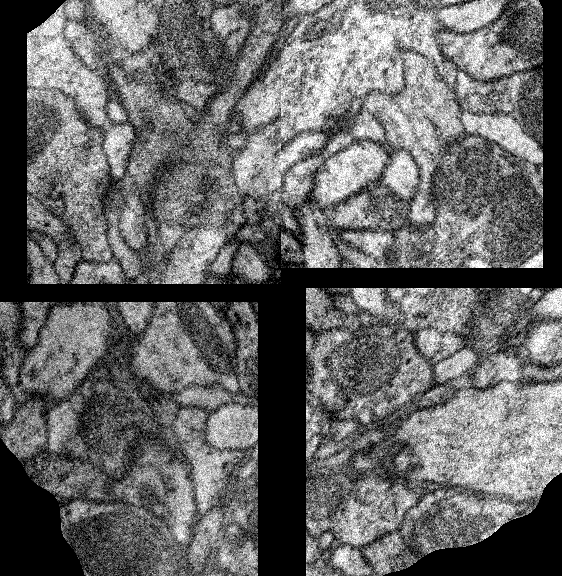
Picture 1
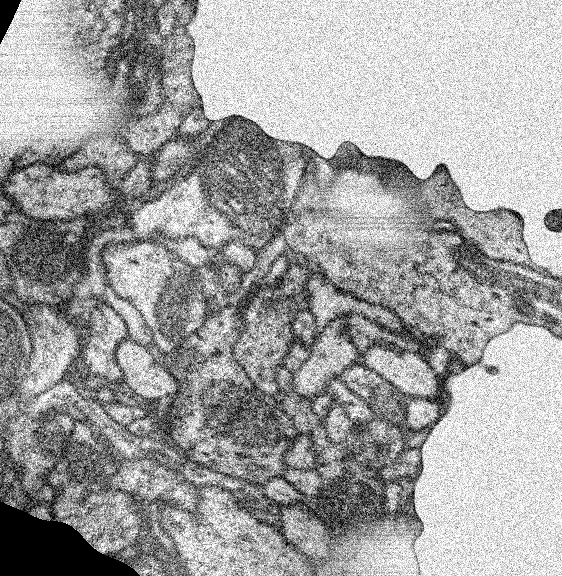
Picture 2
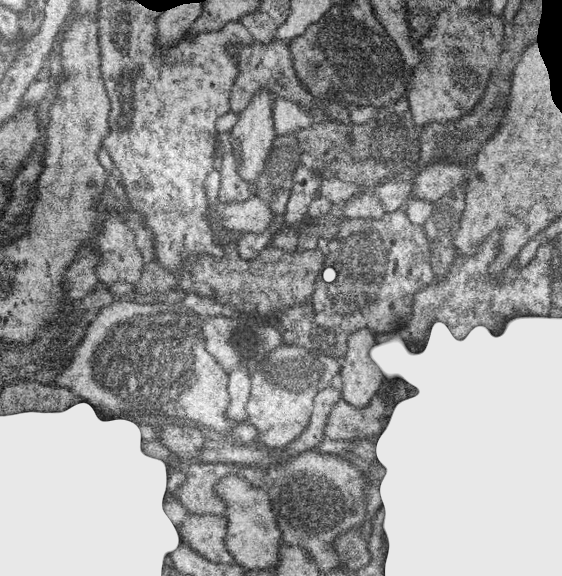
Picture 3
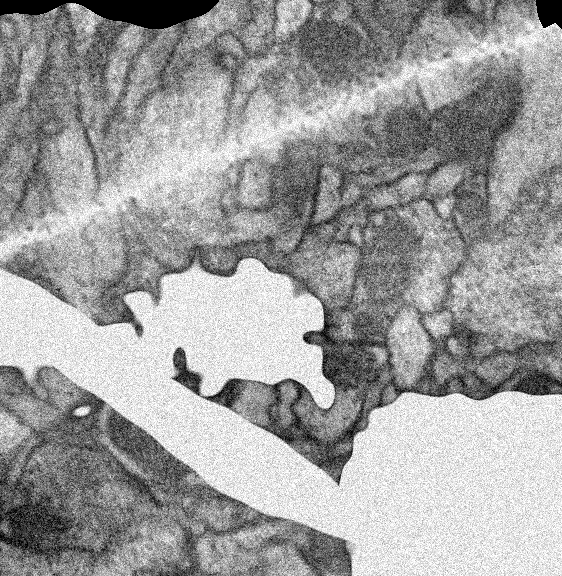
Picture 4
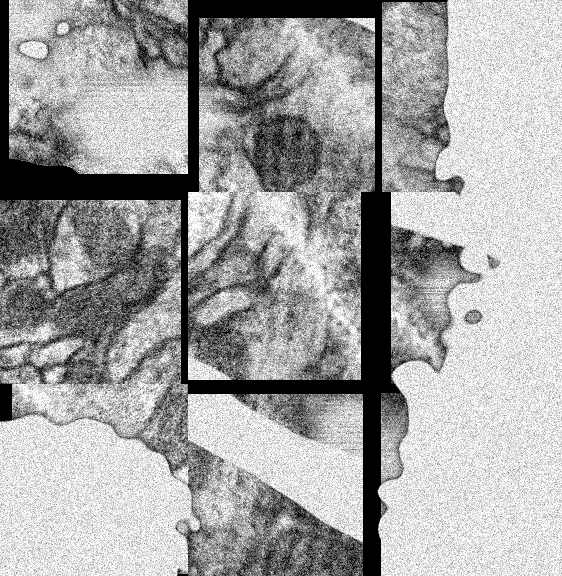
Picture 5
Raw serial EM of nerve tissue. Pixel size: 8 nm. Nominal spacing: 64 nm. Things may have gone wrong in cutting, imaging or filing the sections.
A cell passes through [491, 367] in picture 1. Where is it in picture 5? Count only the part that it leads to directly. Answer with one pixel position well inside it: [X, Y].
[46, 357]

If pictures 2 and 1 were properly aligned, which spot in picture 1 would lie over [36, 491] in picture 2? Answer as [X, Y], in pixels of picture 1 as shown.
[316, 552]

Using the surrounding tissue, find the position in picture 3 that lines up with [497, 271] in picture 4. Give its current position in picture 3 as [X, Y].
[461, 291]

